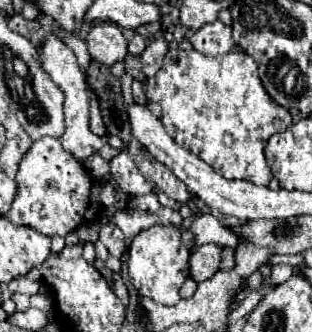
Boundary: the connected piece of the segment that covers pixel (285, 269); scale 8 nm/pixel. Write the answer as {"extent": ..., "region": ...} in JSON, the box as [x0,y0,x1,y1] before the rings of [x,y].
{"extent":[270,265,294,285],"region":[[[274,265],[270,279],[272,279],[274,285],[278,285],[278,283],[284,283],[292,273],[294,273],[294,271],[292,271],[292,267],[288,267],[288,265]]]}

